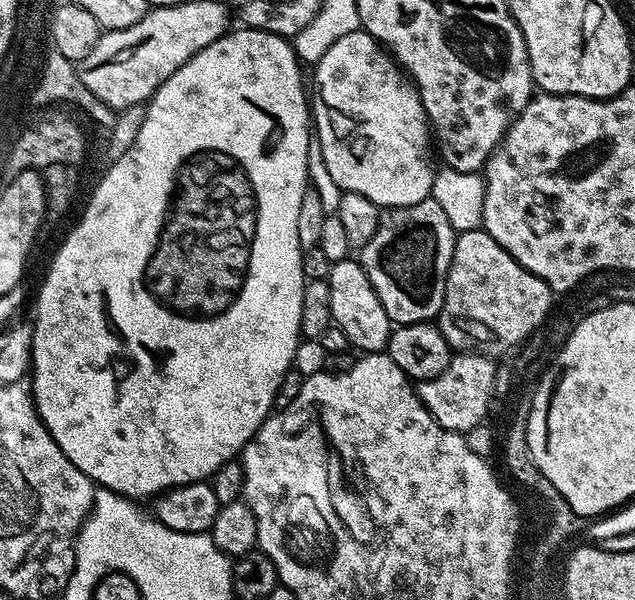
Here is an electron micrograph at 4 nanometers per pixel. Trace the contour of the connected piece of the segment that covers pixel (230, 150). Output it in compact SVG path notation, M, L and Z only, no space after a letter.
M243 26L229 31L222 38L218 38L206 50L194 54L190 62L186 62L162 86L152 95L151 100L147 101L142 130L138 130L138 138L130 150L121 160L113 160L107 166L108 173L100 180L100 185L92 192L92 197L88 200L88 205L84 208L84 213L80 216L80 221L72 228L72 233L60 244L60 249L56 252L56 257L52 260L52 265L48 268L48 273L44 276L44 285L40 288L40 297L36 300L36 320L34 319L32 358L30 369L30 391L32 400L36 404L36 413L40 415L40 420L46 426L46 430L54 438L54 442L70 458L82 474L86 474L92 480L93 485L101 488L109 488L112 492L117 492L120 496L126 496L133 502L143 502L142 500L155 498L161 492L168 491L169 488L177 488L183 484L193 484L195 480L207 481L227 460L235 460L243 453L244 447L250 442L252 435L263 426L273 411L278 386L282 382L284 373L293 367L295 358L295 348L301 342L302 335L299 328L299 318L302 316L303 290L306 283L304 276L304 260L302 249L298 242L297 219L298 210L301 207L303 194L310 188L307 172L307 144L310 137L310 96L304 92L304 76L300 60L296 56L296 51L285 37L278 34L270 34L262 30L250 30Z

